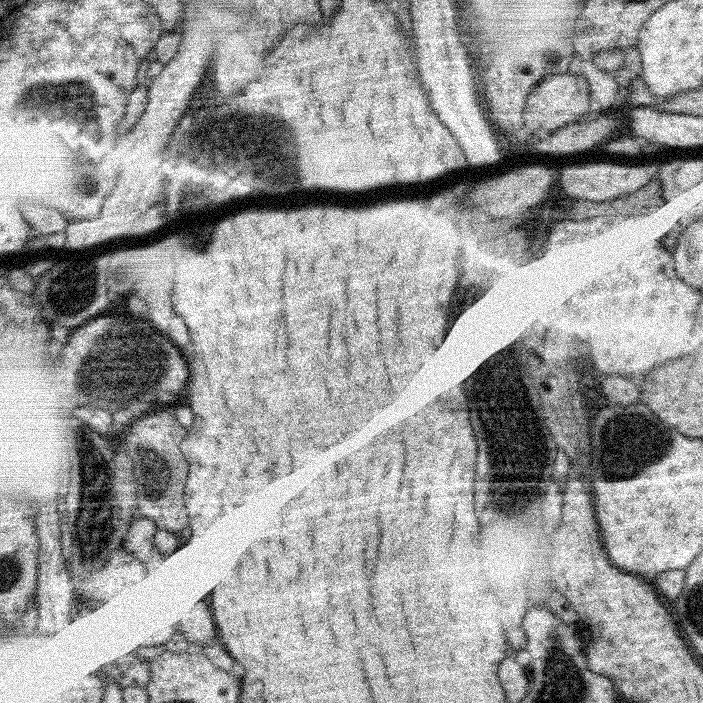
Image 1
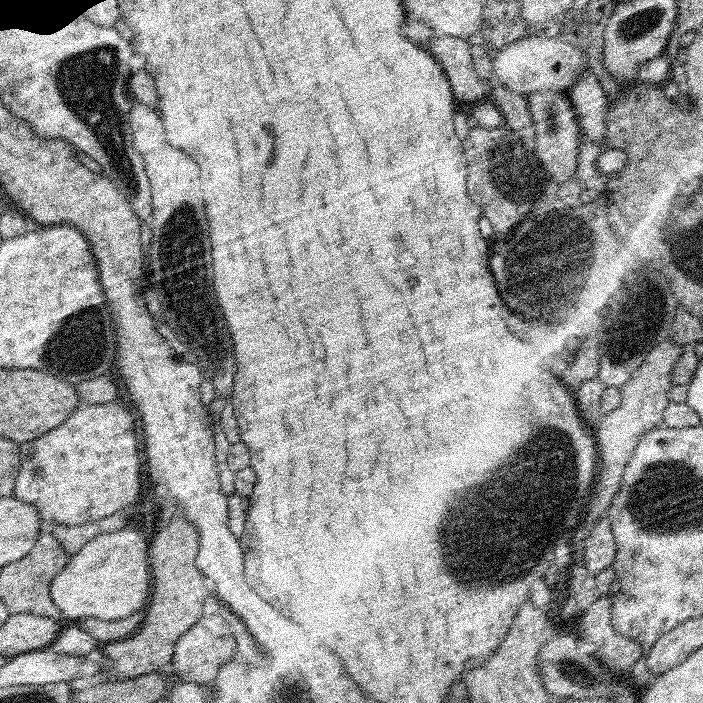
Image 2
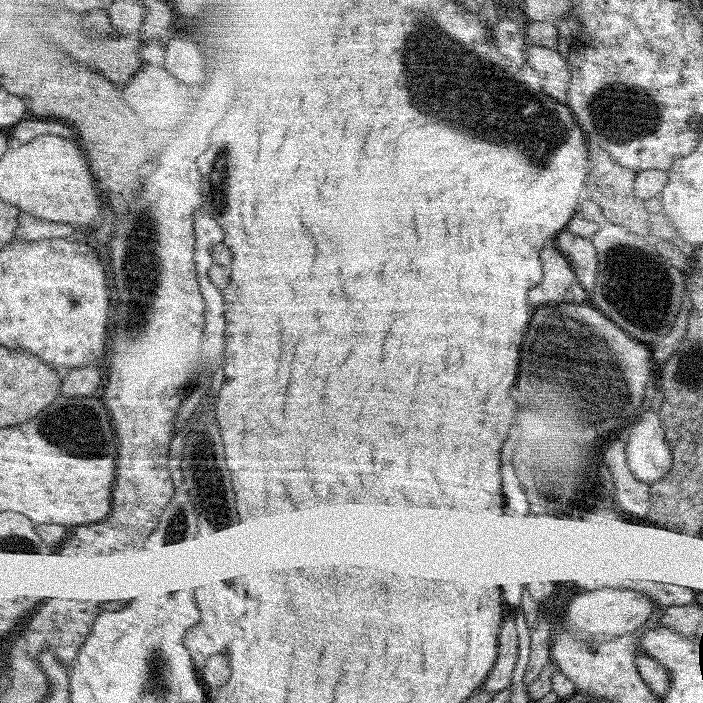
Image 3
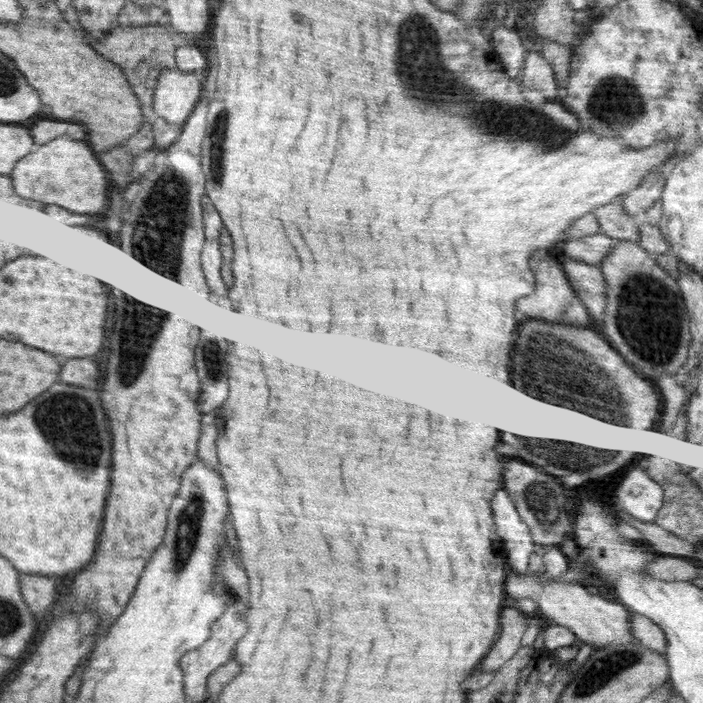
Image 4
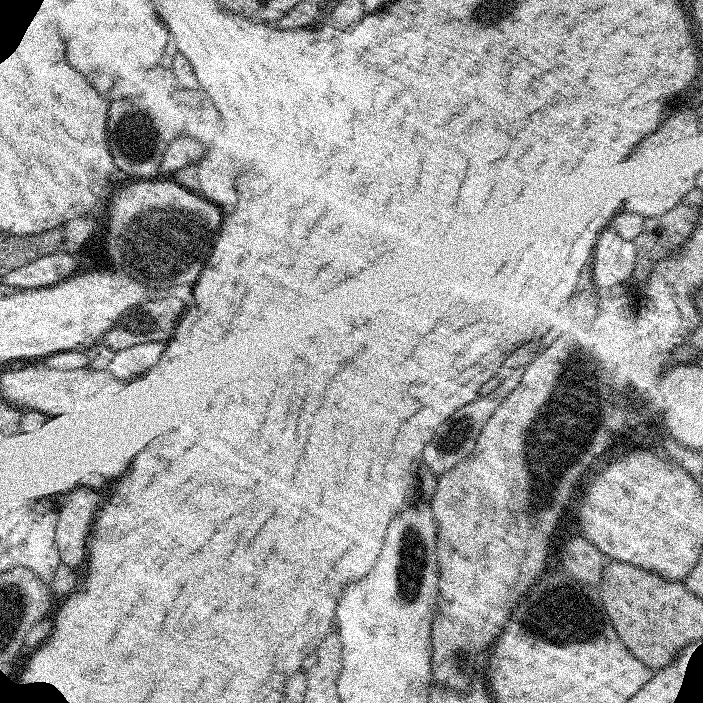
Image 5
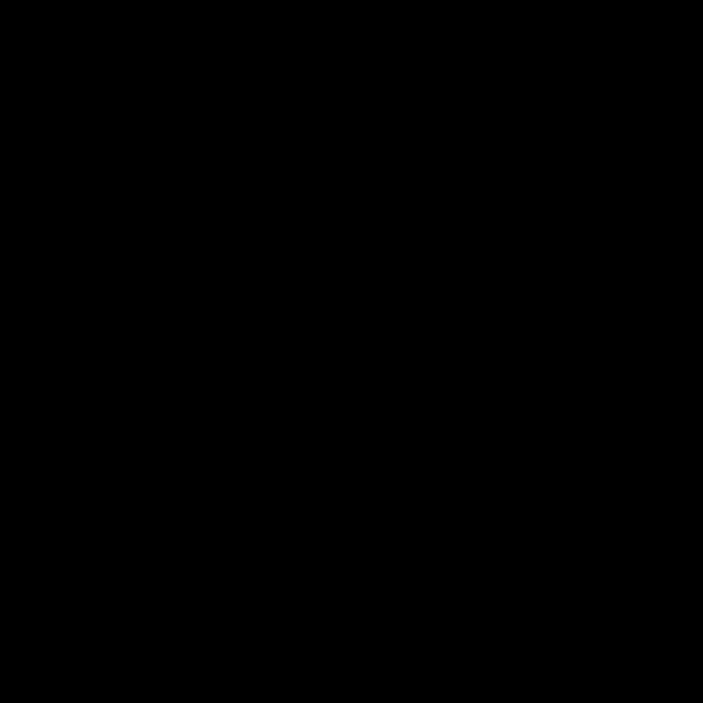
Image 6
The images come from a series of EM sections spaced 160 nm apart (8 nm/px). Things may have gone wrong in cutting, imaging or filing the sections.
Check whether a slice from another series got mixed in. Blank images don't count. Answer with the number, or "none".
none

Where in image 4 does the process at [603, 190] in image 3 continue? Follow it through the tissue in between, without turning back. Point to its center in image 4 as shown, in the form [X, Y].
[612, 221]

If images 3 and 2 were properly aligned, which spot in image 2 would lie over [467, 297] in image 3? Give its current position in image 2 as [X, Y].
[451, 352]

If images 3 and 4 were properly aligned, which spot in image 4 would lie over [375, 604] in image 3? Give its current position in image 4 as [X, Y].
[381, 587]

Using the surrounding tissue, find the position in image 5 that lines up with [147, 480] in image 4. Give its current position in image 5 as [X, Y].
[464, 596]

